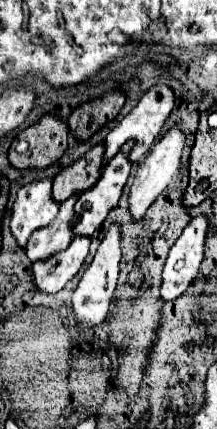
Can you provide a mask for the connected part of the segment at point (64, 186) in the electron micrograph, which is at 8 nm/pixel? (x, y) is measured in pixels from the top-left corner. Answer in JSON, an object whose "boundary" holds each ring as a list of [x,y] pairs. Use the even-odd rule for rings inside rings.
{"boundary":[[[95,145],[83,159],[65,167],[53,179],[53,201],[63,203],[71,195],[81,195],[97,183],[103,169],[103,145]]]}

